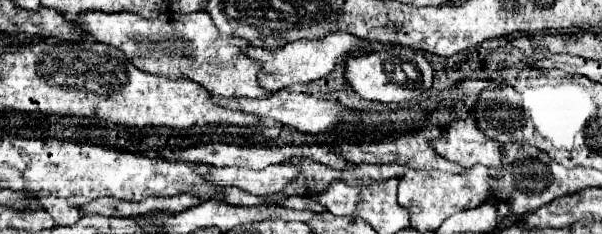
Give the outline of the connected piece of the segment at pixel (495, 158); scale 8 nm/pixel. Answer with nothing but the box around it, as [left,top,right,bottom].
[433,115,505,169]

